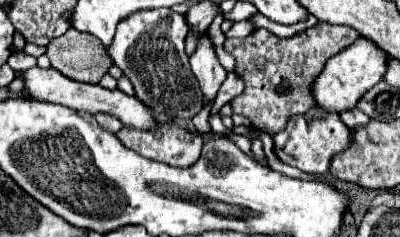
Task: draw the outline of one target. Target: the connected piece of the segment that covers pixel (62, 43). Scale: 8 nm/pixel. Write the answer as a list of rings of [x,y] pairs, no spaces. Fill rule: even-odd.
[[[73,27],[61,37],[49,41],[45,55],[49,57],[53,69],[81,83],[99,83],[113,65],[109,53],[97,37]]]

